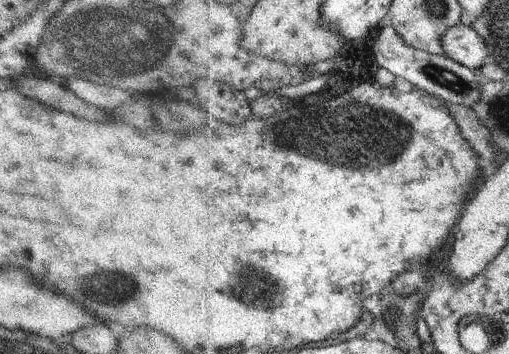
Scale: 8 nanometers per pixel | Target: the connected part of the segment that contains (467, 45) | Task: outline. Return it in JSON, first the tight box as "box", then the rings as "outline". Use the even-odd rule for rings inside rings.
{"box":[443,23,491,72],"outline":[[[462,23],[449,28],[449,32],[443,36],[443,48],[449,58],[475,72],[480,71],[485,60],[491,60],[483,38],[473,28]]]}

